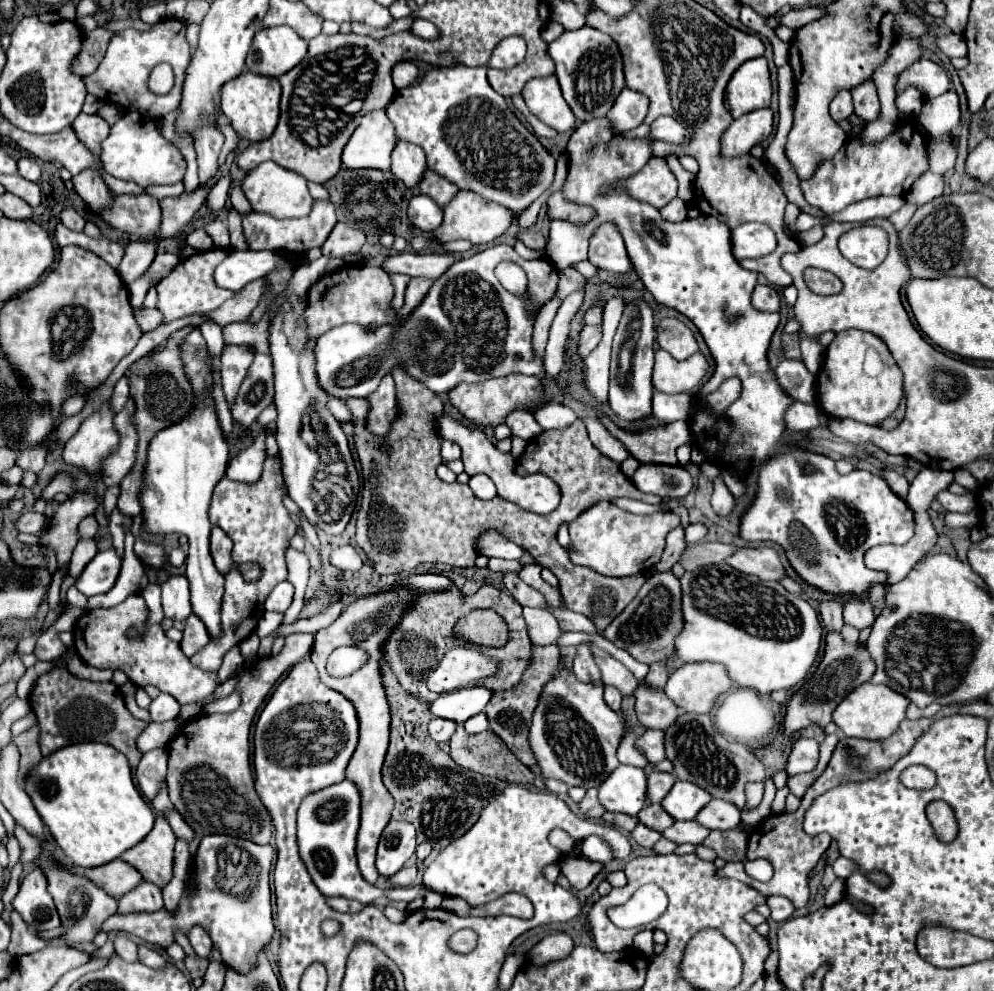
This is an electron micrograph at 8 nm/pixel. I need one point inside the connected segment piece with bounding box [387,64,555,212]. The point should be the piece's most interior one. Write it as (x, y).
(470, 136)

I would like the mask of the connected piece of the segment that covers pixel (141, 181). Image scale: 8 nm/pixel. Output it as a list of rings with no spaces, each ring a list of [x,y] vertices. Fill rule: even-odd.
[[[127,112],[123,118],[119,118],[113,126],[109,136],[101,144],[101,154],[99,154],[103,168],[121,180],[133,180],[135,184],[147,188],[153,184],[175,184],[181,182],[187,170],[187,162],[181,156],[181,152],[169,144],[157,124],[153,120],[147,120],[139,116],[137,112]]]

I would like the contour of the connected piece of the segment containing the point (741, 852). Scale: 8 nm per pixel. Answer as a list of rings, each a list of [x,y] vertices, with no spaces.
[[[711,830],[703,840],[705,846],[713,848],[723,860],[745,860],[747,834],[741,830]]]

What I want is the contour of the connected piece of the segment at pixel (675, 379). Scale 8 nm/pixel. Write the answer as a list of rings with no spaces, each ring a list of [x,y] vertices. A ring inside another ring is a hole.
[[[655,352],[653,388],[663,394],[679,394],[695,390],[707,374],[707,360],[703,354],[693,354],[687,360],[675,360],[667,352]]]

